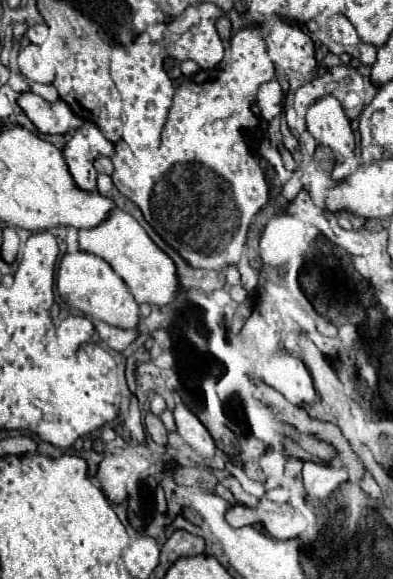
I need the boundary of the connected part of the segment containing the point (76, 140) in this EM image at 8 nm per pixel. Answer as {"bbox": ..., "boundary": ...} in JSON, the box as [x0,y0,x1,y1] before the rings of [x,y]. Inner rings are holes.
{"bbox":[63,120,113,192],"boundary":[[[89,120],[71,132],[71,138],[63,148],[63,156],[75,186],[87,192],[95,192],[97,188],[95,186],[97,172],[93,168],[93,160],[111,154],[113,154],[113,142],[107,140],[103,132]]]}

